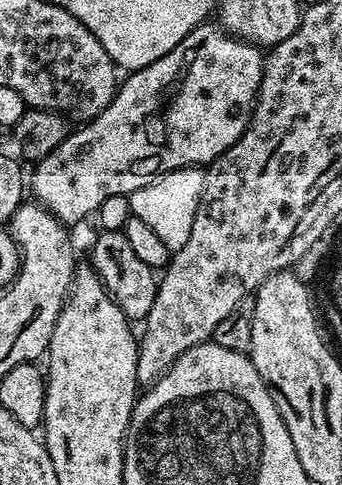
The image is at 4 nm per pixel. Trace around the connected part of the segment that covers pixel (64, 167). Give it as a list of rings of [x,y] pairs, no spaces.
[[[218,25],[196,26],[194,30],[189,32],[189,36],[185,36],[185,40],[181,40],[181,44],[177,44],[177,48],[173,48],[165,56],[161,56],[161,60],[153,60],[153,64],[149,64],[145,68],[130,71],[126,75],[127,79],[124,82],[122,79],[121,85],[116,89],[115,99],[100,114],[87,120],[91,122],[85,123],[80,130],[72,129],[67,138],[61,140],[61,144],[57,144],[57,148],[53,148],[53,152],[49,152],[49,156],[34,163],[32,170],[35,171],[32,174],[30,171],[29,174],[29,190],[30,193],[31,190],[35,193],[32,194],[34,201],[38,202],[40,206],[44,206],[57,221],[72,224],[71,222],[79,222],[82,218],[89,217],[90,214],[92,217],[98,211],[101,200],[109,200],[109,196],[121,196],[122,194],[129,196],[137,188],[145,188],[145,184],[154,182],[169,170],[182,170],[185,166],[206,167],[214,158],[219,158],[233,144],[237,144],[237,140],[247,130],[247,125],[251,122],[251,111],[254,110],[259,96],[264,61],[265,54],[260,47],[231,37],[226,30]]]

